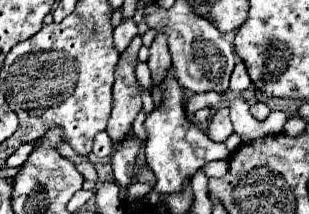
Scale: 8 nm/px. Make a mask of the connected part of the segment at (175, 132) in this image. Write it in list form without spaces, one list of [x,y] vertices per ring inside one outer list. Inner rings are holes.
[[[172,70],[168,72],[166,80],[160,84],[164,90],[162,106],[156,108],[152,114],[148,114],[144,126],[148,132],[146,140],[146,162],[148,168],[156,176],[156,188],[154,192],[162,196],[170,196],[174,192],[182,192],[184,184],[192,180],[192,176],[208,162],[212,160],[226,160],[230,156],[230,150],[226,144],[218,144],[200,132],[184,114],[184,96],[178,80],[172,76]]]

